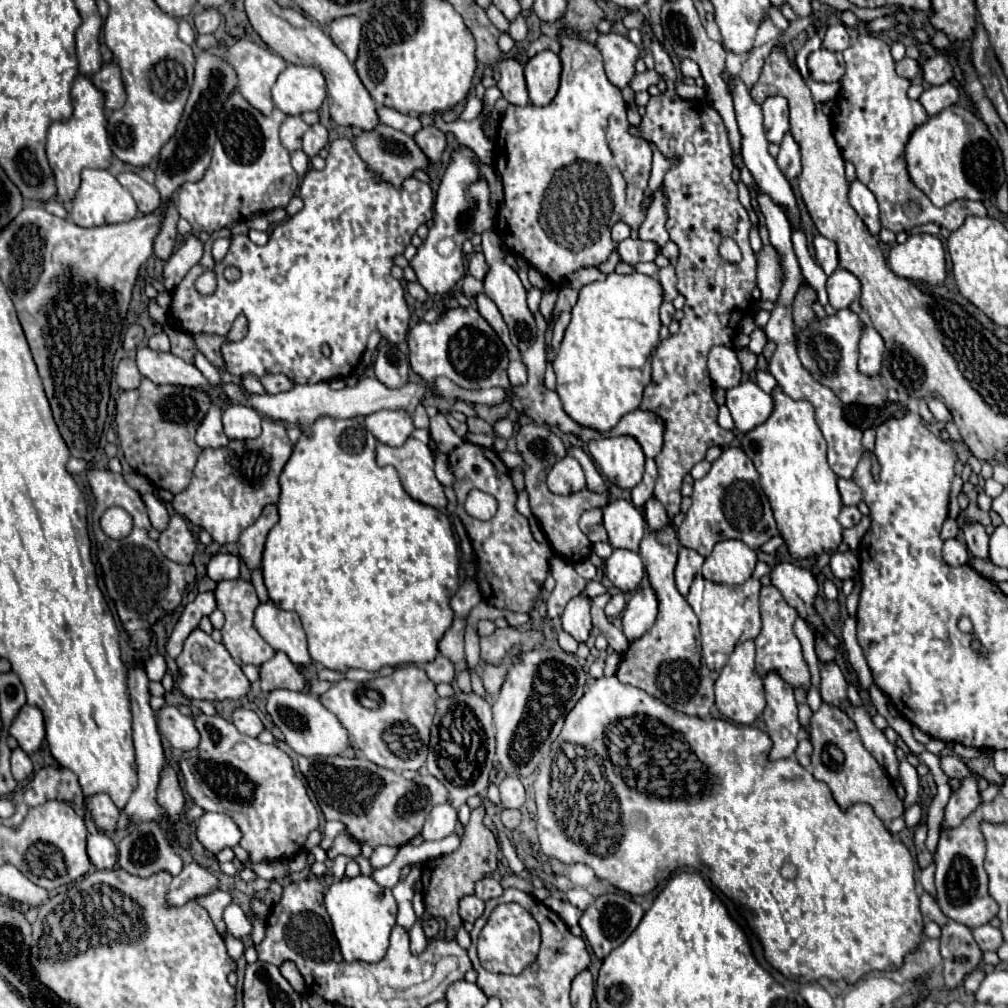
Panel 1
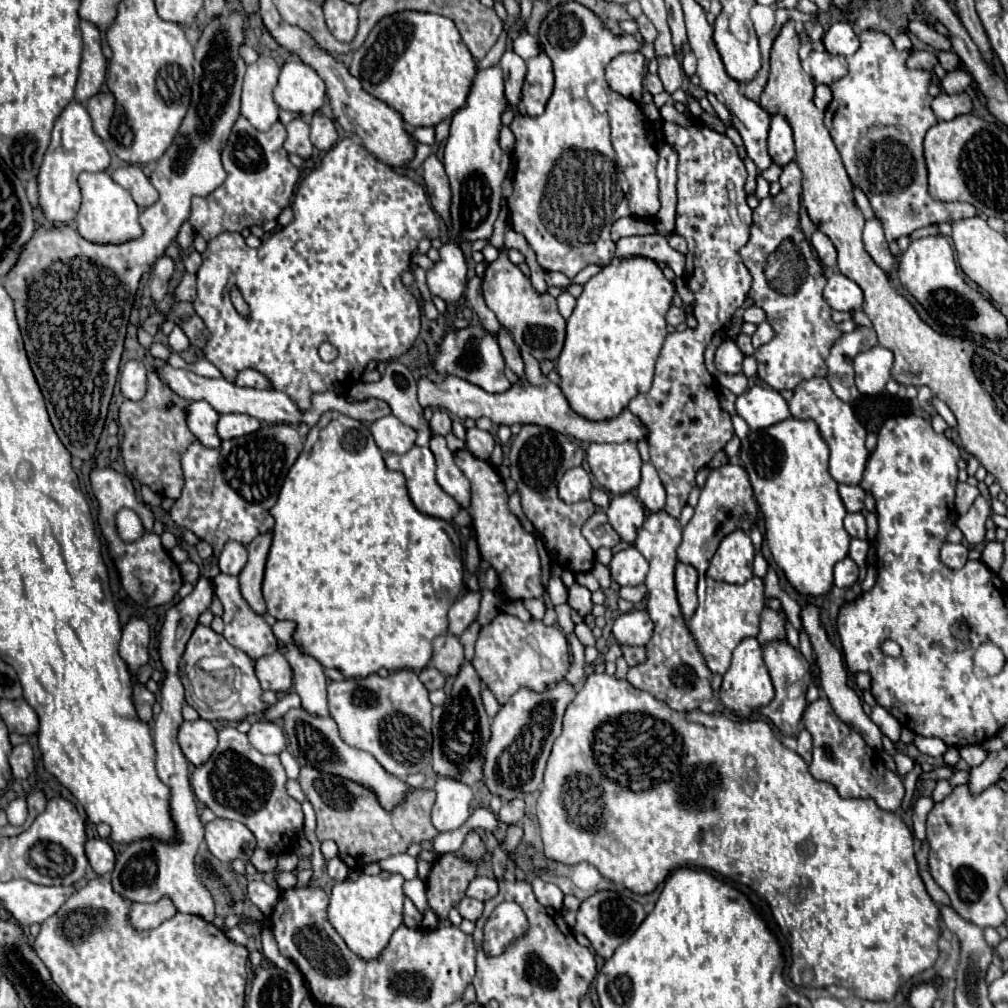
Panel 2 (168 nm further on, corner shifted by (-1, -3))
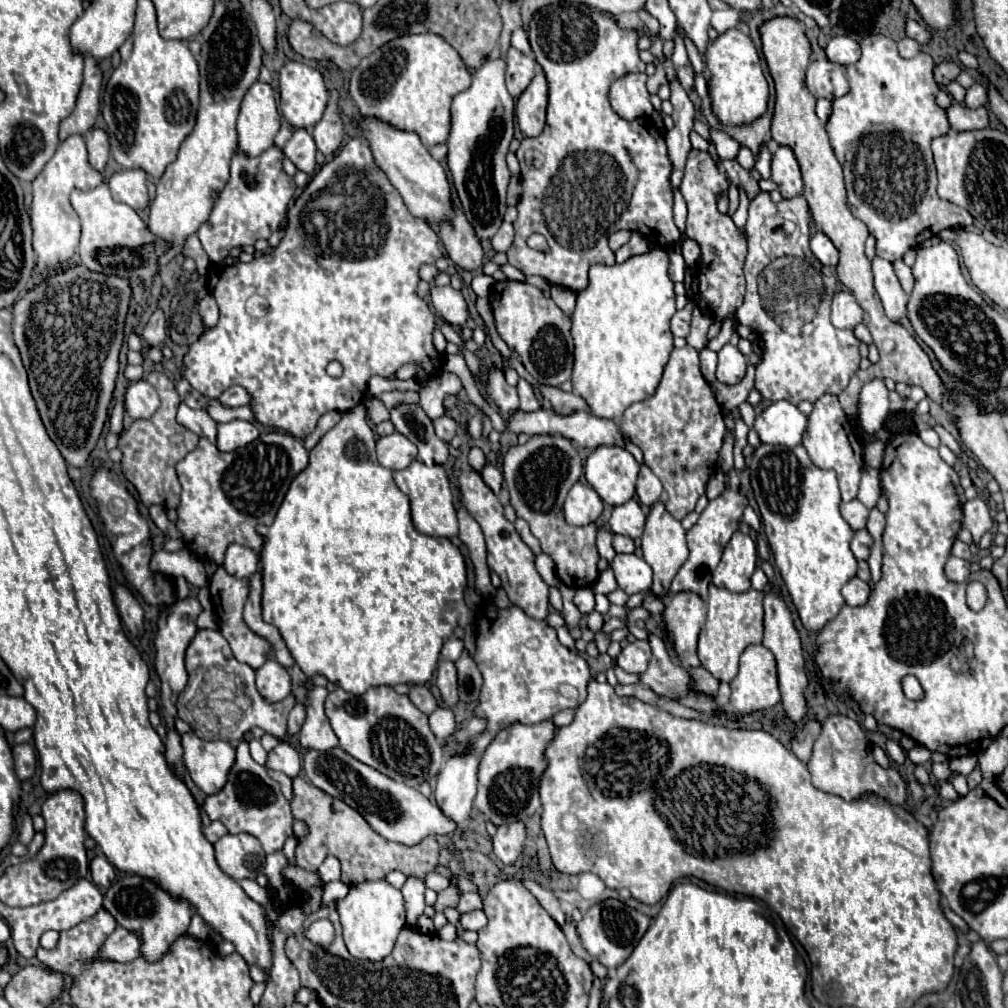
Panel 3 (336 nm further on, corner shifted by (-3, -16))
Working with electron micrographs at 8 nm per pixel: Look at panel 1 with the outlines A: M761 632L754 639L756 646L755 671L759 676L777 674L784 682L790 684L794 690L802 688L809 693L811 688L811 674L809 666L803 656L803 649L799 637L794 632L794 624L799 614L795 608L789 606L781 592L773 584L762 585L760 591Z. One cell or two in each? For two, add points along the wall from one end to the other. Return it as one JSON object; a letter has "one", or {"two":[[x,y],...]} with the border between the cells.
{"A":"one"}

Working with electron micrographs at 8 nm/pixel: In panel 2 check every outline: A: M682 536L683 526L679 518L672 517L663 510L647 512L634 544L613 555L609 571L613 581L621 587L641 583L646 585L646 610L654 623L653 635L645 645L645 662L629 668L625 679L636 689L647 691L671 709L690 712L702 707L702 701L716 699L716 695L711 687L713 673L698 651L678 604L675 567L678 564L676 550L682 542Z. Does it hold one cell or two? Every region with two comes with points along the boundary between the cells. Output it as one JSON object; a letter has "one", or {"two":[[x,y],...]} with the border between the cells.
{"A":{"two":[[633,544],[648,564],[644,579],[645,583]]}}

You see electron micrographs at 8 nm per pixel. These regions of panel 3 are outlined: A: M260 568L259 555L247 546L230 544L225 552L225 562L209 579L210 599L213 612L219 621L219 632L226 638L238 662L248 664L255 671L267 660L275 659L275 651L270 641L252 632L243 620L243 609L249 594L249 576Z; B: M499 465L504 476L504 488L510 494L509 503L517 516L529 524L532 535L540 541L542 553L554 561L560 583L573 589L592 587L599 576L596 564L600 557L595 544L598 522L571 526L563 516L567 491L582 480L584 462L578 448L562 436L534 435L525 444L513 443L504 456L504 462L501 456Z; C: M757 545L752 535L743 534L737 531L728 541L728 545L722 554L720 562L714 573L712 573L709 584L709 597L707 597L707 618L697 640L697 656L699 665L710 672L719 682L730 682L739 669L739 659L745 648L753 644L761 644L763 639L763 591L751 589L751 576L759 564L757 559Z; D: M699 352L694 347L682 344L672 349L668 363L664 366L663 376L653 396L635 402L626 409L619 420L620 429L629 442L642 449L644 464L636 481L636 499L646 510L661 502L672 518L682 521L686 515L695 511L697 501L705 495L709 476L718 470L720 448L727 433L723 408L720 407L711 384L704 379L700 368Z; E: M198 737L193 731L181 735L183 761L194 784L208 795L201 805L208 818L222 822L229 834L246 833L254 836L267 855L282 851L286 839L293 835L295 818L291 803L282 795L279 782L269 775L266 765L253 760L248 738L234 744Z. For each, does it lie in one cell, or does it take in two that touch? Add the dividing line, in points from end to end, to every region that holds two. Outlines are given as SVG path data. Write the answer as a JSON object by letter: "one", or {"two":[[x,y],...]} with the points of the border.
{"A":{"two":[[222,565],[231,575],[237,578],[248,579]]},"B":"one","C":{"two":[[711,583],[736,593],[750,589]]},"D":{"two":[[645,463],[661,484],[660,501]]},"E":{"two":[[235,744],[234,759],[226,773],[225,781],[220,788],[208,795]]}}

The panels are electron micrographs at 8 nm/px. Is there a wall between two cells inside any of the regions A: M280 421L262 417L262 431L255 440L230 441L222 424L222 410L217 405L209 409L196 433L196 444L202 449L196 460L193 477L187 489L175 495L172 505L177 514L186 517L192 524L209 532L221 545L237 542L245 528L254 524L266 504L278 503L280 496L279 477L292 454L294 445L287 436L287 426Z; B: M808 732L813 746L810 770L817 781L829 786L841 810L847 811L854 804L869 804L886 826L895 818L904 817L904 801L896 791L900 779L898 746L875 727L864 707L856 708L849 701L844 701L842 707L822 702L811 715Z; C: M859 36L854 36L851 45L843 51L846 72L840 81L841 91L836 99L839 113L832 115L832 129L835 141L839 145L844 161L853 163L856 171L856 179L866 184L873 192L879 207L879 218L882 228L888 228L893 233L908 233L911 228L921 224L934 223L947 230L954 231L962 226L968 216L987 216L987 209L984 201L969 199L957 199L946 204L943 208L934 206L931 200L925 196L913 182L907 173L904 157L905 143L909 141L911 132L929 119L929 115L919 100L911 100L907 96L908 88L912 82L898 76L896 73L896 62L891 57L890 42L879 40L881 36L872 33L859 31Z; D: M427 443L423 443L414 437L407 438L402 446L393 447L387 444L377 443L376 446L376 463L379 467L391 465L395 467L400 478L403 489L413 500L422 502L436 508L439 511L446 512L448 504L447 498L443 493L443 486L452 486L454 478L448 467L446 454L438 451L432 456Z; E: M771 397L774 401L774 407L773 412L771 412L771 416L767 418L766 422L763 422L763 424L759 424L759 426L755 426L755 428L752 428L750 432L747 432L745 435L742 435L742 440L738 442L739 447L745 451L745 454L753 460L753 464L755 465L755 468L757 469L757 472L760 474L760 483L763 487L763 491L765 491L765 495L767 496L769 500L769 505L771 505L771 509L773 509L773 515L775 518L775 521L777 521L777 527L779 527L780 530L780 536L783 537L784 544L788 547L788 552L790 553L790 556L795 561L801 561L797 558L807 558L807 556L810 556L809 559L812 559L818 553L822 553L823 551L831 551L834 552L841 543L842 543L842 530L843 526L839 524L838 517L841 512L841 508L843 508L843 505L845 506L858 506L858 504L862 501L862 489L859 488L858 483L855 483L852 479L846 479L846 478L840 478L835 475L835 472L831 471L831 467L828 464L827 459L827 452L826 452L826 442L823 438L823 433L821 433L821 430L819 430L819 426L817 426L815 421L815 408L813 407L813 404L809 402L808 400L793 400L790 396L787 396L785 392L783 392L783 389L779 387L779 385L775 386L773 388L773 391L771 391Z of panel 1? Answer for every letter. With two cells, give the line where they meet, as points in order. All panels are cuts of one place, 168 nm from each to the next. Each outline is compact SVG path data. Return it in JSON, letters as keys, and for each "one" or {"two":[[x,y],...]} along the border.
{"A":{"two":[[230,442],[222,447],[205,447],[202,449]]},"B":{"two":[[843,706],[843,710],[854,722],[862,745],[895,785]]},"C":"one","D":{"two":[[434,456],[434,475],[443,485]]},"E":{"two":[[838,477],[836,479],[836,486],[840,500],[844,504]]}}

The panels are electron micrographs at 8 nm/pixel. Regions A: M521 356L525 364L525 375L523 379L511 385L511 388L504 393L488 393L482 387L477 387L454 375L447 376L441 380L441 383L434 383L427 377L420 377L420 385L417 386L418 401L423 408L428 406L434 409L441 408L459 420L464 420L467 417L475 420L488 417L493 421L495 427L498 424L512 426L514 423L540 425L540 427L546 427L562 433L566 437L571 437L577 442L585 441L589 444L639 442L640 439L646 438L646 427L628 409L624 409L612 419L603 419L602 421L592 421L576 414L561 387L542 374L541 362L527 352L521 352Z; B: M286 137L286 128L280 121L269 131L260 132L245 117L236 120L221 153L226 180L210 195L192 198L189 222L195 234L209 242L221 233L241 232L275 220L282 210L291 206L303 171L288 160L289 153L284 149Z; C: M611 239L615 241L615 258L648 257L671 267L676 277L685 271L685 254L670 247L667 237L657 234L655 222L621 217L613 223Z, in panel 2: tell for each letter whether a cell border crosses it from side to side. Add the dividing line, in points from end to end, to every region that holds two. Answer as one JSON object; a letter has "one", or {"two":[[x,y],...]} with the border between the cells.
{"A":"one","B":"one","C":{"two":[[656,234],[622,236],[615,242]]}}

